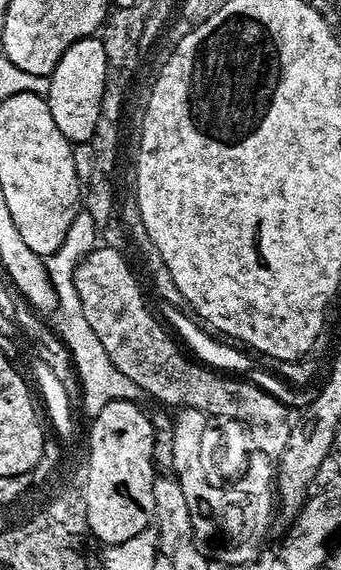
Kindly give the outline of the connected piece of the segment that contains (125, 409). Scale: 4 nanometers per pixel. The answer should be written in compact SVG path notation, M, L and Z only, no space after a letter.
M111 402L90 423L87 451L87 528L92 539L115 546L137 536L152 525L155 517L153 484L157 471L151 461L155 444L151 422L143 415L142 405Z

